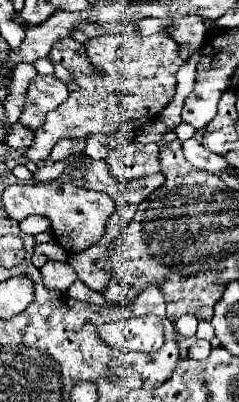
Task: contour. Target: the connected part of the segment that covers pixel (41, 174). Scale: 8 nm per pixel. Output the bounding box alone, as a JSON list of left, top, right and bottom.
[33,162,67,183]

